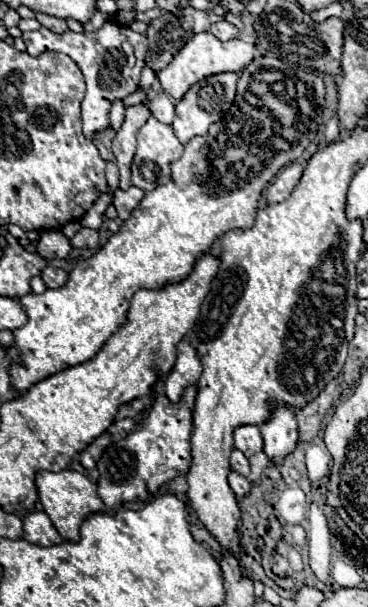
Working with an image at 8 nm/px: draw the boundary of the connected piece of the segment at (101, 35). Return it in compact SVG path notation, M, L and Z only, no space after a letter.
M113 20L105 22L99 30L93 30L93 32L83 30L79 34L71 32L71 30L57 34L57 32L51 32L49 28L39 28L35 32L23 32L23 42L31 56L39 56L45 50L63 52L63 54L71 56L71 60L81 68L81 72L85 76L85 84L87 84L87 92L81 102L85 138L93 138L95 132L105 130L109 126L109 108L111 108L113 100L133 94L139 86L141 70L145 66L145 56L147 56L147 38L137 34L137 60L135 60L133 68L127 68L127 58L121 48L121 44L125 40L129 40L129 30L125 26L119 26Z

